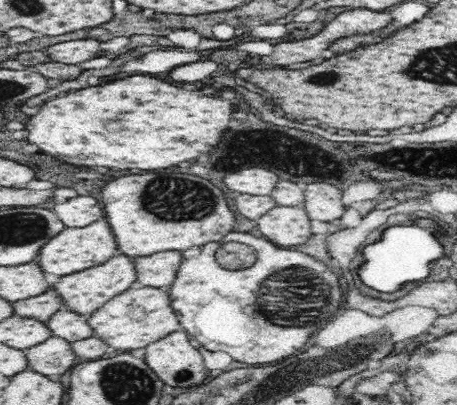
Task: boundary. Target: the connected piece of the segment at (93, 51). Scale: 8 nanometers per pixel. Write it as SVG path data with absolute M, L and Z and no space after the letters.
M79 39L49 45L44 49L51 61L75 65L101 57L101 45L96 39Z

